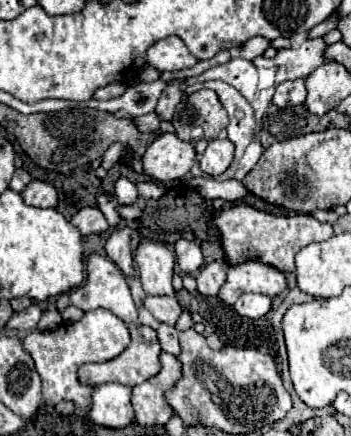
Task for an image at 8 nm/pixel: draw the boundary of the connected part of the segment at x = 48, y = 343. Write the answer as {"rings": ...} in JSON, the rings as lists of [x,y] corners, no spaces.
{"rings":[[[98,308],[92,312],[84,312],[84,316],[78,322],[64,322],[56,330],[46,332],[30,332],[22,338],[22,346],[32,356],[36,364],[36,372],[42,378],[42,398],[46,404],[56,406],[62,400],[74,402],[74,406],[80,412],[90,410],[90,396],[94,392],[94,386],[82,384],[78,380],[78,368],[88,362],[106,362],[116,358],[124,352],[124,348],[130,344],[128,326],[114,316],[110,310]]]}

